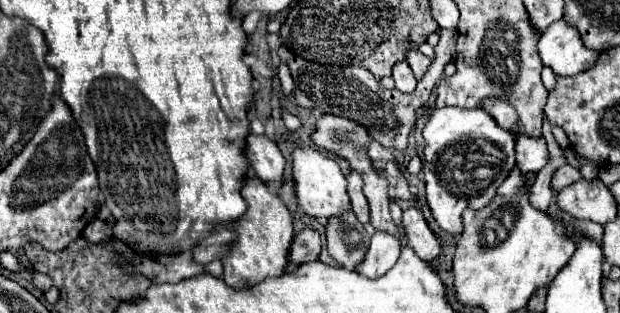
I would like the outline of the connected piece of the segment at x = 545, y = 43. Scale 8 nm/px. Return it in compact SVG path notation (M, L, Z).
M558 21L546 29L538 41L538 55L546 67L558 77L572 77L590 69L600 53L586 49L576 29L570 29L566 21Z

